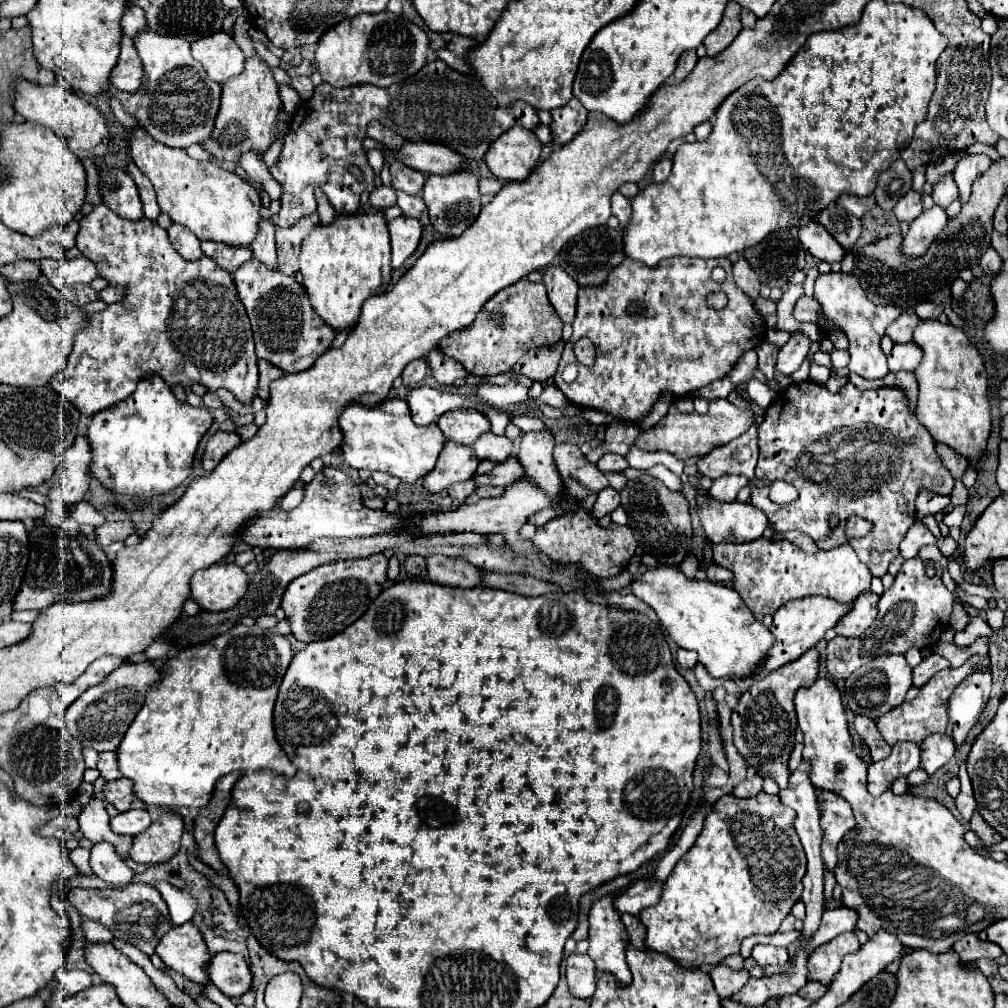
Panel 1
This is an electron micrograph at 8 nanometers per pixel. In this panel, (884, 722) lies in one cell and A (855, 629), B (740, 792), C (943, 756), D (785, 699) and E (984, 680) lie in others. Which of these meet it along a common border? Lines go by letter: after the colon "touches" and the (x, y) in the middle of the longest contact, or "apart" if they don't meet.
A: apart
B: apart
C: touches (931, 734)
D: apart
E: touches (954, 690)

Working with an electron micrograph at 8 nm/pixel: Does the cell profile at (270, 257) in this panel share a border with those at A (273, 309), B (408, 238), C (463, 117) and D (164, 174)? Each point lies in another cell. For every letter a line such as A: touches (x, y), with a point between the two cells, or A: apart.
A: touches (263, 263)
B: apart
C: touches (271, 221)
D: touches (257, 231)

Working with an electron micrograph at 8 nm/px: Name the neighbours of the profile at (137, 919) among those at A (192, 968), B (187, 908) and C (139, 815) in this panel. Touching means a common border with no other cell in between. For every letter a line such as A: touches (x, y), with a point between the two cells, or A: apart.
A: touches (161, 938)
B: touches (164, 902)
C: apart

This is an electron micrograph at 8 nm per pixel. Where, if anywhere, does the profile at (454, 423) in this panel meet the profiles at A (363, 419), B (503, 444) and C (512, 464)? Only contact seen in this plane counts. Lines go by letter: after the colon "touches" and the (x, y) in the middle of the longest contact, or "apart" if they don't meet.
A: touches (442, 432)
B: touches (480, 437)
C: apart

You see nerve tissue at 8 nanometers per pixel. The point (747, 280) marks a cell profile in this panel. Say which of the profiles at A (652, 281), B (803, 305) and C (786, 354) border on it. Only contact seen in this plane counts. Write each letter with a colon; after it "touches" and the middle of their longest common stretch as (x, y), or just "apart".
A: touches (739, 286)
B: apart
C: apart

